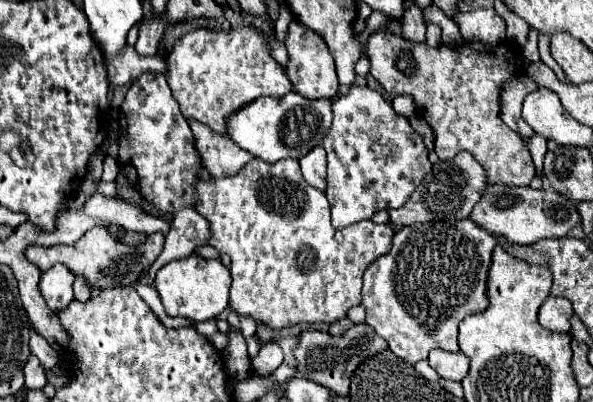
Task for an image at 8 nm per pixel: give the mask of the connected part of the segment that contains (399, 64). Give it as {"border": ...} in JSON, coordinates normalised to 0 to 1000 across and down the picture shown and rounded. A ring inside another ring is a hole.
{"border":[[[637,75],[621,90],[614,134],[624,149],[624,184],[648,214],[658,239],[695,234],[702,249],[702,284],[715,294],[735,333],[735,383],[755,403],[776,378],[796,383],[820,428],[826,458],[890,463],[904,438],[897,393],[880,343],[857,318],[843,294],[843,214],[850,199],[874,189],[863,144],[874,139],[870,119],[857,109],[816,114],[735,114],[702,109]]]}

